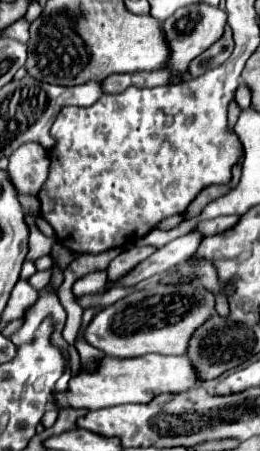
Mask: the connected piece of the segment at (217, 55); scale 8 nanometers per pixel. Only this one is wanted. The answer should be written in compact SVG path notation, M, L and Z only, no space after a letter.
M227 26L227 28L225 28L225 34L221 36L221 40L217 40L211 48L207 48L201 56L197 56L197 58L191 62L191 66L189 66L191 76L195 78L195 76L205 74L207 70L213 70L213 68L221 66L221 64L231 56L231 52L233 52L233 32L231 32L231 28Z

